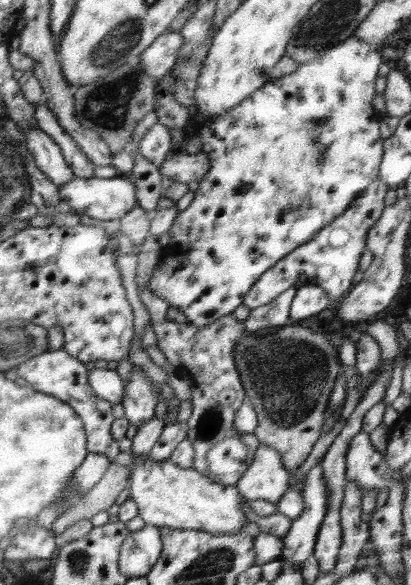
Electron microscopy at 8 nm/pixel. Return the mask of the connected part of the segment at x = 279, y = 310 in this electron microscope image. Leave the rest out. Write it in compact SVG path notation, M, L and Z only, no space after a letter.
M293 286L275 297L269 304L251 310L244 321L244 334L251 335L258 330L287 326L291 303L296 292L297 287Z

